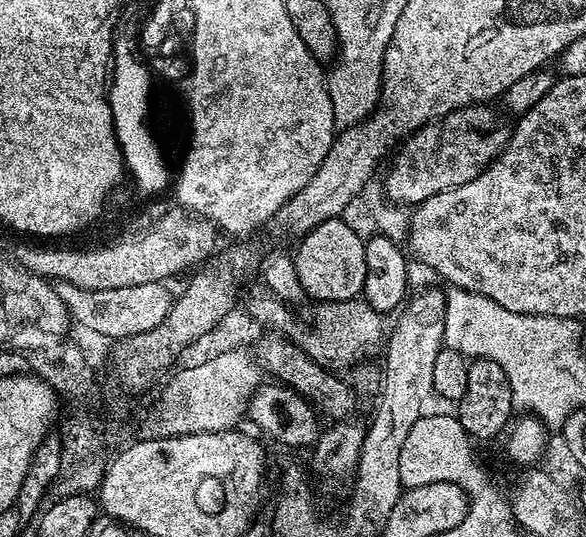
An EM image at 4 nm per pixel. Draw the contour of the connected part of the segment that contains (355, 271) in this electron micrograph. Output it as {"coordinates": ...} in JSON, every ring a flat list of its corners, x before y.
{"coordinates":[[337,218,330,219,324,226,318,226,309,234,301,235,298,251,293,251,294,271,300,280,303,291,310,294,318,302,341,302,343,298,359,297,362,285,364,284,364,248,365,241,358,242,358,234,350,226,342,226,342,220]]}

